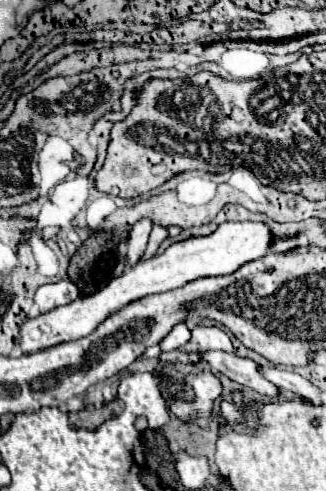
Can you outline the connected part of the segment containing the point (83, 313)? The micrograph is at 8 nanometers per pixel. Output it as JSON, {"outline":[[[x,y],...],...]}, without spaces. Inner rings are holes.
{"outline":[[[242,221],[242,223],[222,223],[218,229],[204,237],[190,237],[184,241],[172,243],[162,255],[154,255],[150,259],[140,259],[136,265],[128,265],[122,275],[110,279],[98,291],[90,295],[80,295],[68,305],[56,307],[48,313],[42,313],[36,319],[28,319],[20,331],[20,349],[24,353],[34,353],[38,349],[46,349],[64,341],[74,341],[86,337],[90,331],[96,329],[114,309],[122,309],[130,301],[142,299],[152,293],[164,293],[178,289],[190,281],[202,277],[218,277],[230,275],[238,271],[244,263],[260,259],[274,243],[272,229],[262,221]]]}

